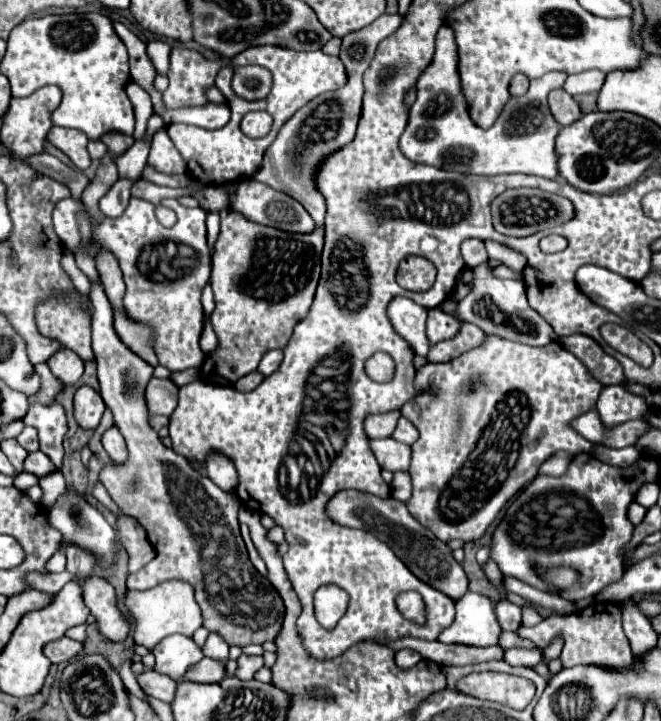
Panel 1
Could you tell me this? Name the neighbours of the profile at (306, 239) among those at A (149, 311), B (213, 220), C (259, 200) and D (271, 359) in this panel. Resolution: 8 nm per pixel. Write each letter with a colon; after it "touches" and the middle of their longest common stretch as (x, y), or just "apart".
A: touches (210, 266)
B: touches (219, 232)
C: touches (265, 225)
D: touches (265, 354)

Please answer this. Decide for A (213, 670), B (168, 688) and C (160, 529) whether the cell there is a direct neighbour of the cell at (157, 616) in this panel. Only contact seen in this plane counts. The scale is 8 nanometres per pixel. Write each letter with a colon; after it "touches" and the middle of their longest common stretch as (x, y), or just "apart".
A: apart
B: apart
C: touches (177, 580)

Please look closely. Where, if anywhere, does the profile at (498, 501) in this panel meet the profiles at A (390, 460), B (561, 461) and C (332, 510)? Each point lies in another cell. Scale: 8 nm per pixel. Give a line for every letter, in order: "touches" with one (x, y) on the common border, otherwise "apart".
A: touches (410, 457)
B: touches (553, 455)
C: touches (423, 525)

